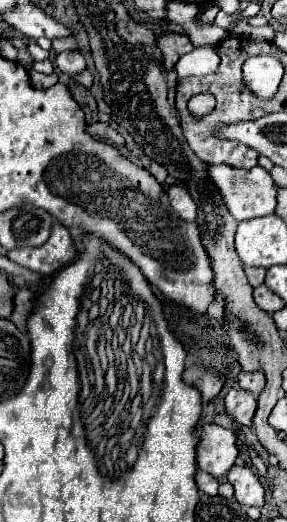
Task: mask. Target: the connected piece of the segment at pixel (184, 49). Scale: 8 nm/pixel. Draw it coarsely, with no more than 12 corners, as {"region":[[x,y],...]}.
{"region":[[185,33],[157,35],[163,67],[175,69],[181,55],[195,49]]}

